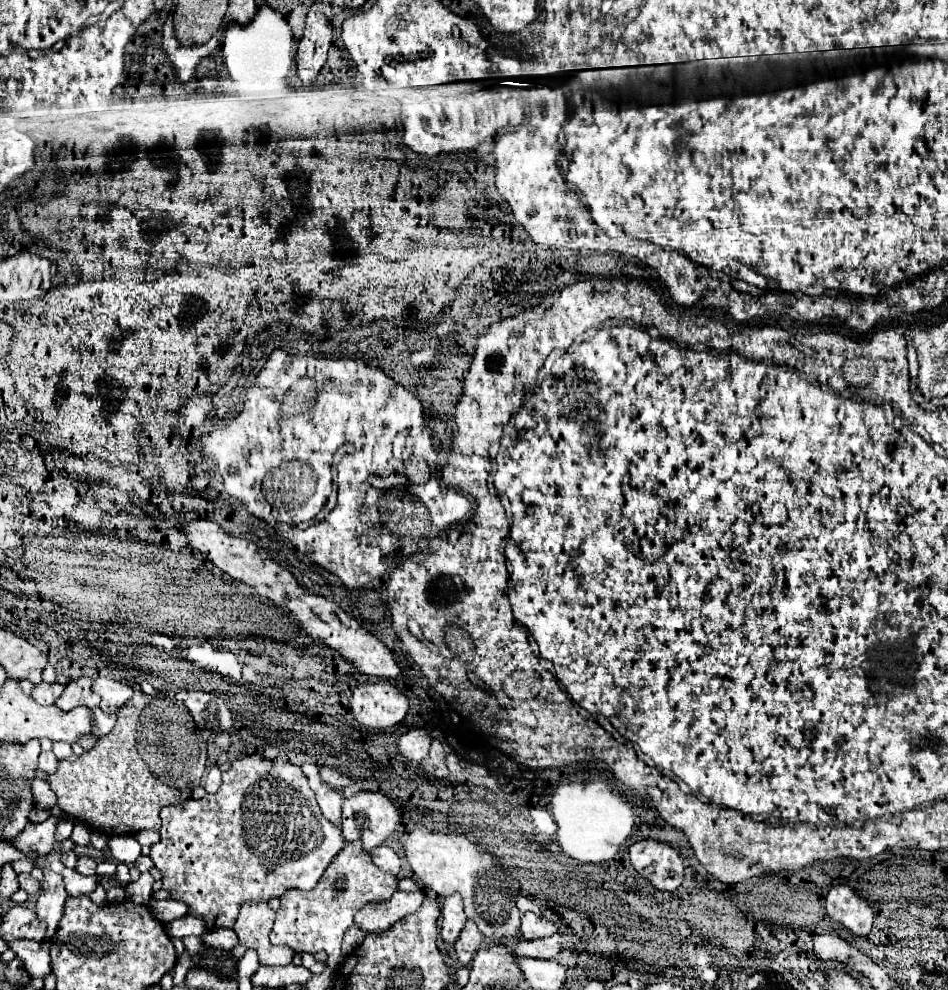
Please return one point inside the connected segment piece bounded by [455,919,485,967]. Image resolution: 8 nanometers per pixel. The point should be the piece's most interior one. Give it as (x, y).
(470, 940)

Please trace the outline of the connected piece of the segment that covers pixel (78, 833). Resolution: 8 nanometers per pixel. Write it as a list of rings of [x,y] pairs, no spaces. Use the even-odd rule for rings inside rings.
[[[78,822],[71,834],[70,839],[78,846],[87,846],[90,843],[90,829],[85,823]]]

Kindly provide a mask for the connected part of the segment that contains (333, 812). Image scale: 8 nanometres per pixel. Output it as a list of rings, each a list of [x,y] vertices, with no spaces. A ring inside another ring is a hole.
[[[321,785],[315,793],[315,799],[323,811],[323,815],[331,821],[331,823],[339,823],[341,819],[341,805],[343,805],[343,795],[335,789],[331,789],[329,785]]]

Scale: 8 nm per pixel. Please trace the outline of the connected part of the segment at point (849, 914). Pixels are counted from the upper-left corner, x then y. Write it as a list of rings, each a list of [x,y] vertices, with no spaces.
[[[835,885],[825,897],[827,915],[843,923],[855,935],[867,935],[873,925],[873,909],[849,885]]]

